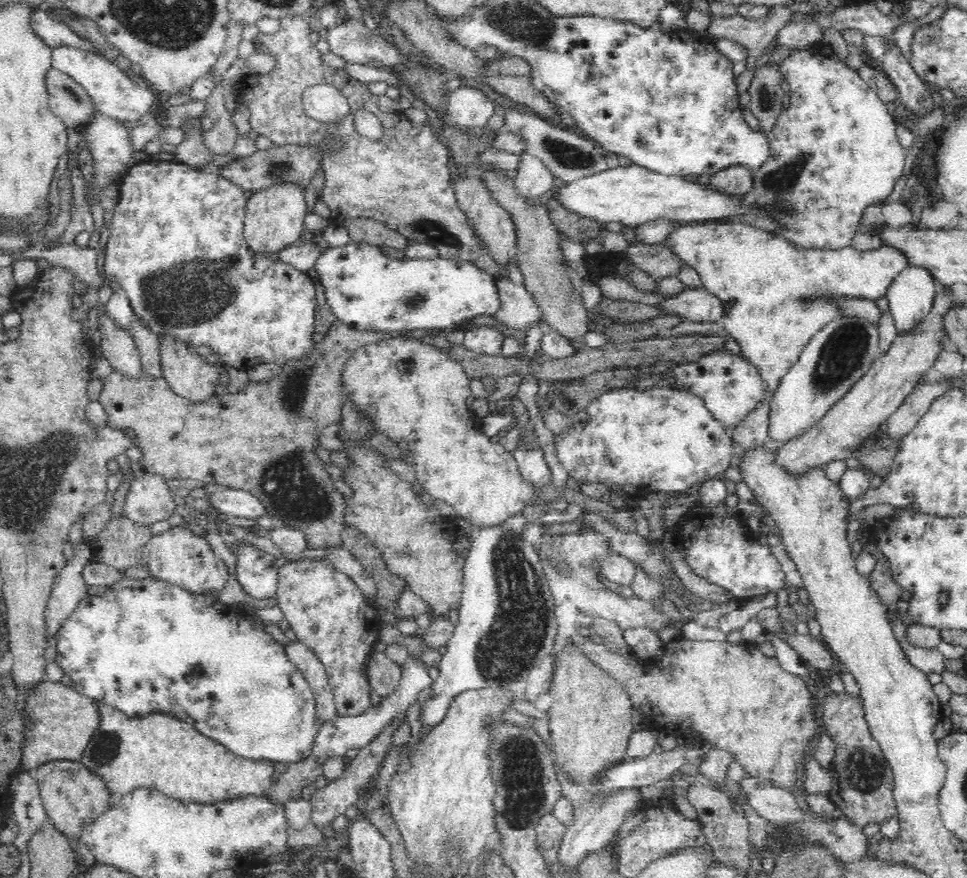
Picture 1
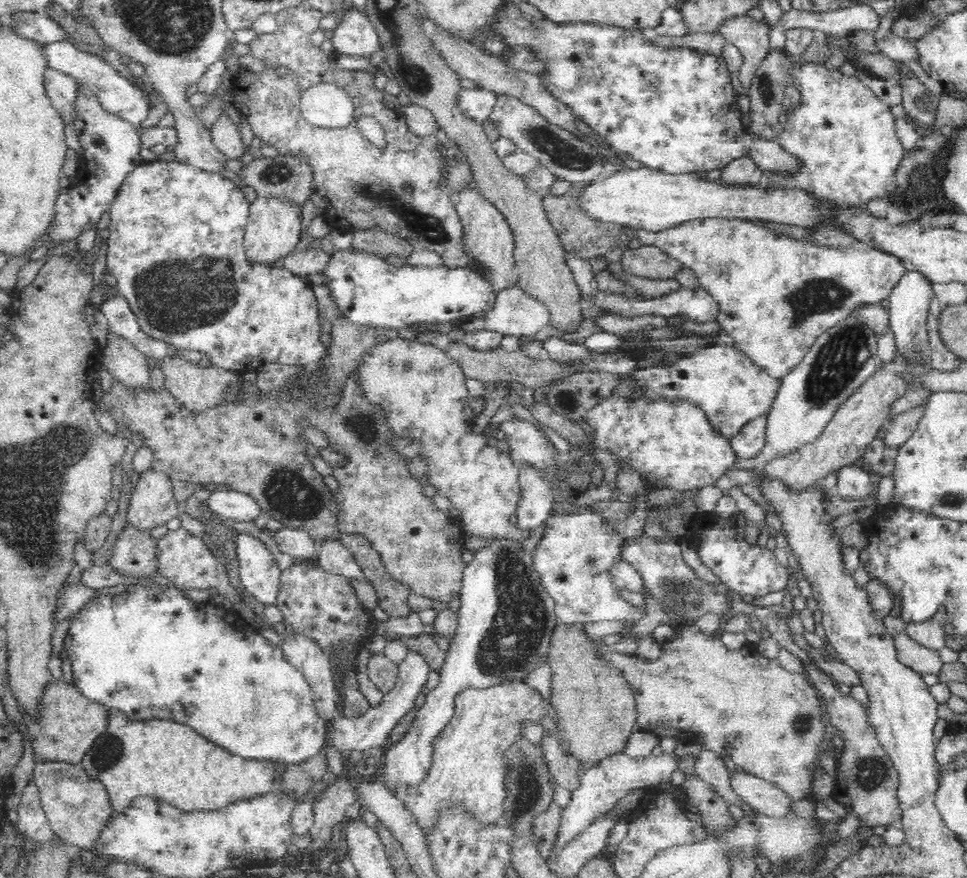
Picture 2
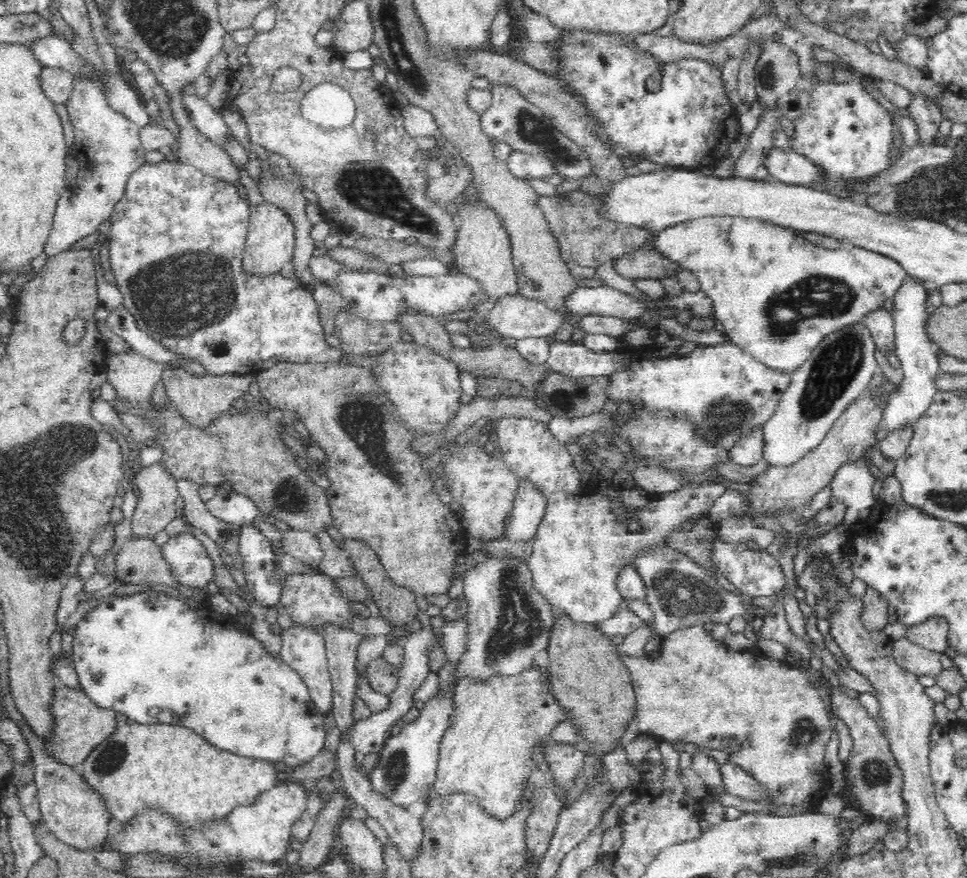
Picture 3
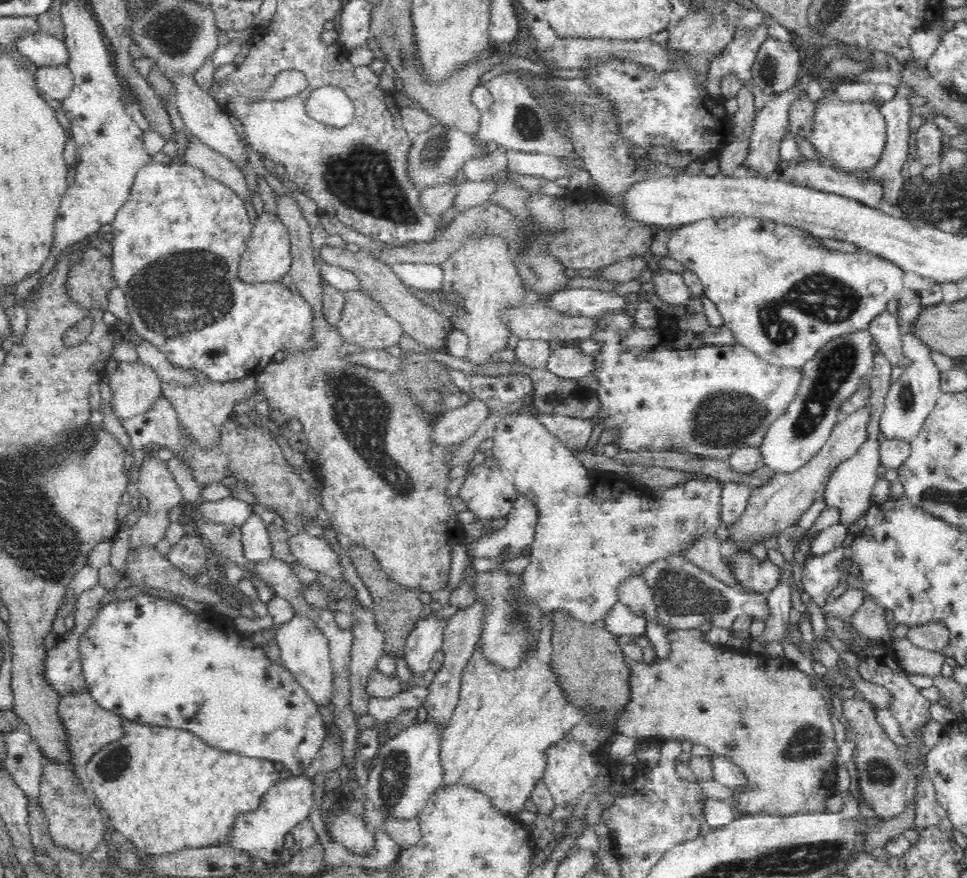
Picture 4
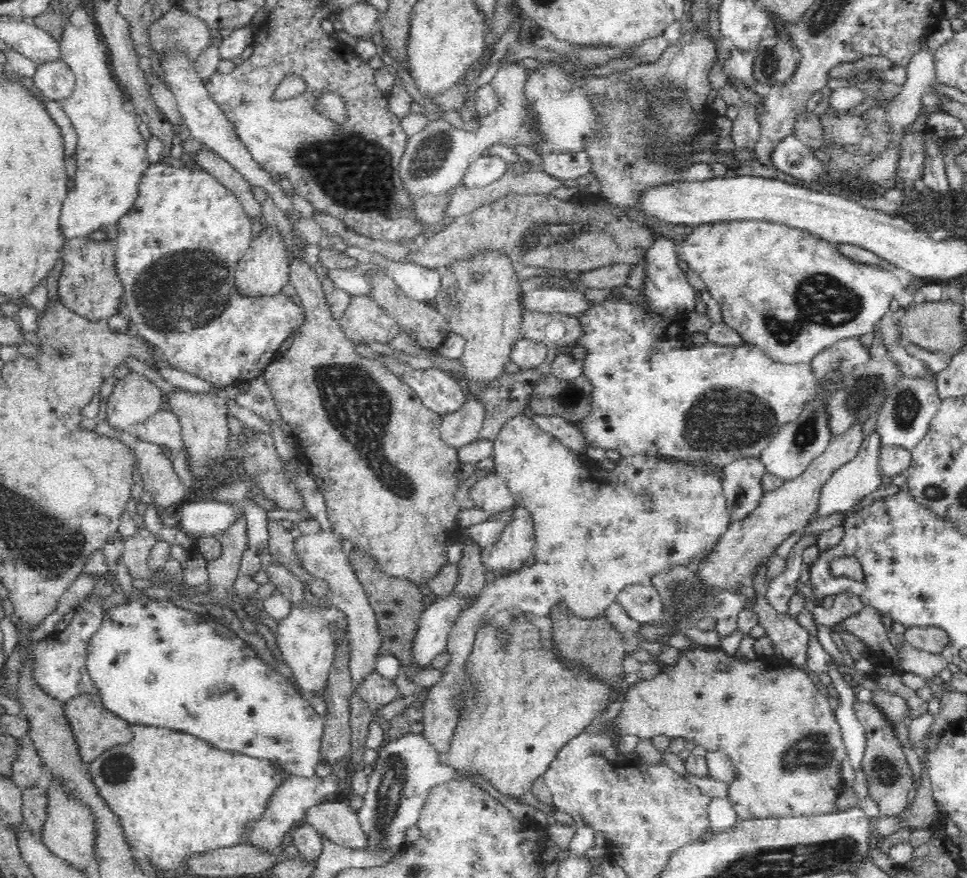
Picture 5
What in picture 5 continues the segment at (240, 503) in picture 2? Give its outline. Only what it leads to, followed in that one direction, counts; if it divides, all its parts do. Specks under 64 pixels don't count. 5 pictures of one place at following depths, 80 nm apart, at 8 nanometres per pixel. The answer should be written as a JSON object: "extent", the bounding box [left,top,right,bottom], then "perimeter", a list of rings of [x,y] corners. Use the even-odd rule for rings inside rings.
{"extent":[177,500,245,539],"perimeter":[[[194,500],[181,504],[177,509],[180,511],[182,527],[197,539],[224,531],[245,516],[241,504],[228,501]]]}

